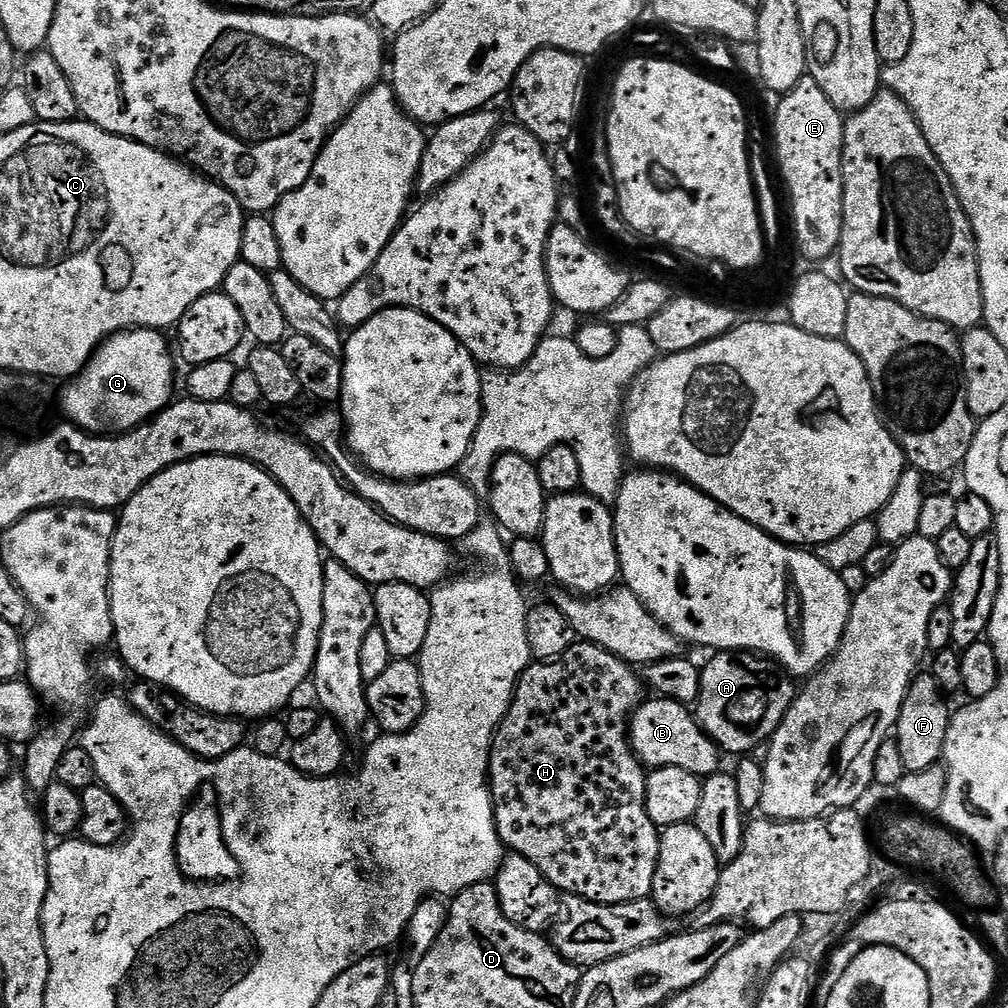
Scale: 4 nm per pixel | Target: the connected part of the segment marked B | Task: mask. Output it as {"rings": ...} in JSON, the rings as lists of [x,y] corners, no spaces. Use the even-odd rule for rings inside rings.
{"rings":[[[663,698],[645,699],[640,707],[632,713],[630,721],[630,739],[632,751],[641,764],[649,769],[678,766],[678,770],[690,770],[690,774],[701,778],[713,776],[721,771],[722,753],[704,732],[704,728],[696,719],[693,709],[677,700]]]}

